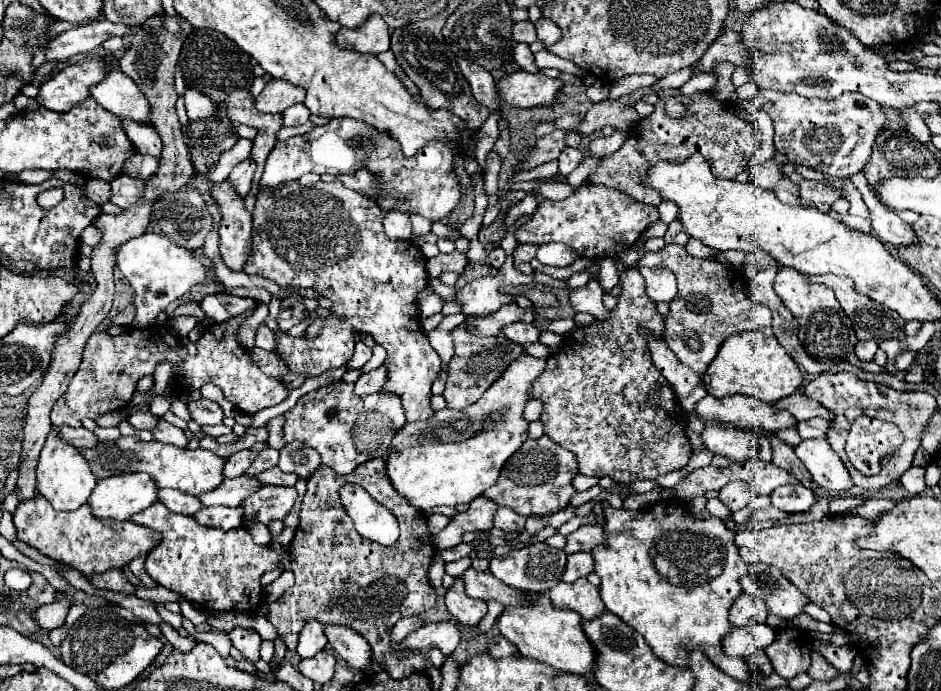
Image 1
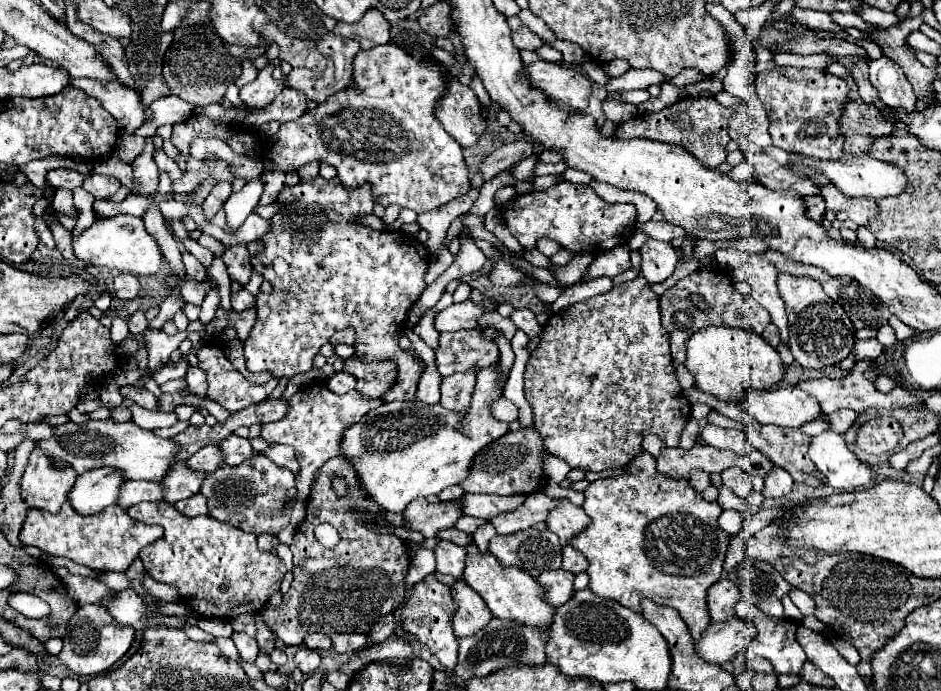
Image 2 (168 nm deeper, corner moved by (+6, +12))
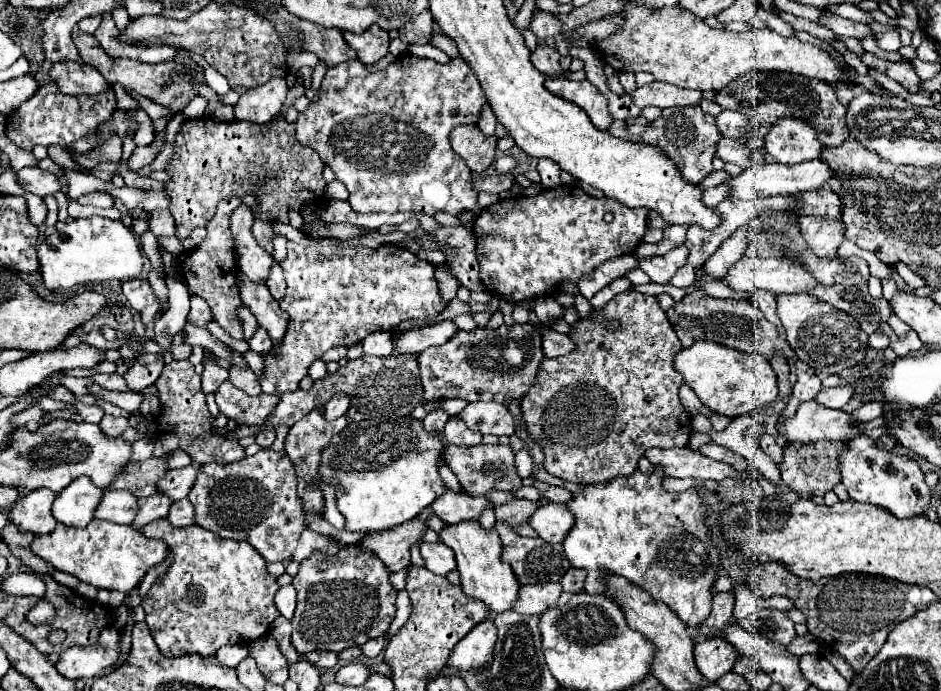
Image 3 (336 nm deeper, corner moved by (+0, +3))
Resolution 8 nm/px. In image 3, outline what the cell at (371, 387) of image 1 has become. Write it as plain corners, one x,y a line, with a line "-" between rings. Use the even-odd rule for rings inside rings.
334,394
334,398
324,406
324,418
326,420
334,420
334,418
340,418
346,414
350,402
348,402
348,396
344,394

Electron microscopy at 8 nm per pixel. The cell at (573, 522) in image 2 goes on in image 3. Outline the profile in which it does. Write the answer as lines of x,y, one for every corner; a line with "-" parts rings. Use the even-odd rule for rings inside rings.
542,504
528,518
528,524
538,532
538,536
550,544
562,542
574,526
574,514
566,508
566,504

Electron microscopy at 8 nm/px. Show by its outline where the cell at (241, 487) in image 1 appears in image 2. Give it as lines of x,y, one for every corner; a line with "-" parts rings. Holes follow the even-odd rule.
178,461
172,467
172,471
168,473
168,477
164,477
164,483
162,483
166,487
164,501
176,503
180,499
188,499
188,497
200,493
200,481
204,481
204,477
206,477
206,473
192,471
182,461

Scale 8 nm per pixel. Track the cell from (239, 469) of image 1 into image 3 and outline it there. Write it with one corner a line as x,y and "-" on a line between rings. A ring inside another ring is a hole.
192,462
186,468
166,472
166,476
162,476
162,482
158,482
158,494
166,494
168,498
172,498
172,502
186,498
194,484
194,478
198,476
198,468
200,466

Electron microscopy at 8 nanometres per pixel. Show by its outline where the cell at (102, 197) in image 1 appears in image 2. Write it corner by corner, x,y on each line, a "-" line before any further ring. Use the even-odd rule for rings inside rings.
54,169
54,171
50,171
46,175
46,181
50,185
54,185
54,187
64,187
64,189
72,191
76,187
82,187
82,183
84,183
86,177
88,175
82,175
82,173
74,171
74,169

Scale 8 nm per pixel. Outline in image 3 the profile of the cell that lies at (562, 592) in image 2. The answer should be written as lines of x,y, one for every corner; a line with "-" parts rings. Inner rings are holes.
534,584
534,586
520,586
518,600
514,602
512,610
520,614
542,614
544,610
552,608
562,594
560,584

